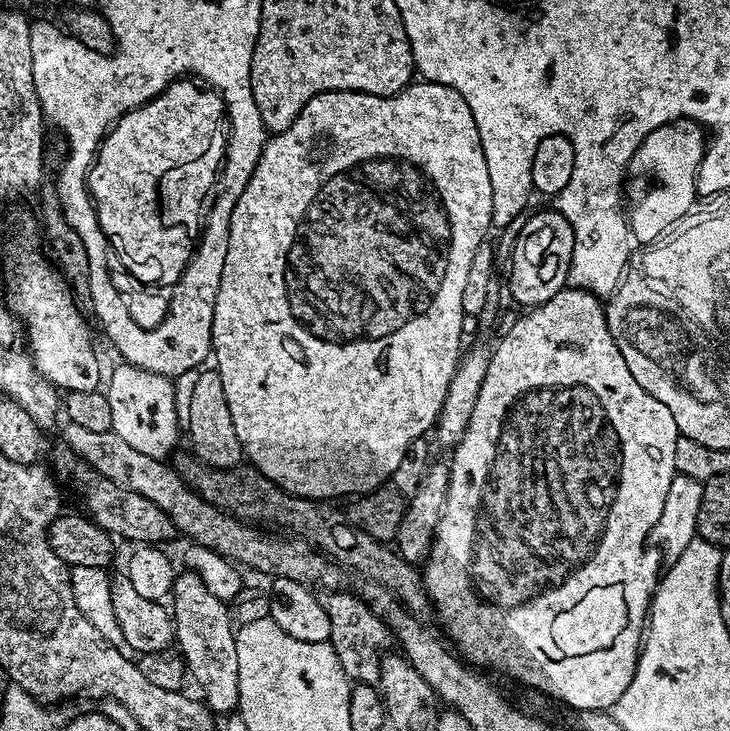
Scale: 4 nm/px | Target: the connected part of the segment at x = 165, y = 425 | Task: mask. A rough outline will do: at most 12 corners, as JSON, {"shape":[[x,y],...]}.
{"shape":[[120,362],[107,377],[111,431],[167,461],[182,423],[167,376]]}

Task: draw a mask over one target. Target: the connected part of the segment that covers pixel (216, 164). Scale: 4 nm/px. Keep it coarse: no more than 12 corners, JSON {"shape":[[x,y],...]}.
{"shape":[[172,81],[104,133],[101,237],[140,284],[192,260],[226,155],[215,88]]}

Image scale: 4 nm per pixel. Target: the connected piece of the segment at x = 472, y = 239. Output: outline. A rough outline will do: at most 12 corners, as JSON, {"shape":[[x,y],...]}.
{"shape":[[323,92],[230,214],[247,463],[373,492],[492,223],[466,98]]}

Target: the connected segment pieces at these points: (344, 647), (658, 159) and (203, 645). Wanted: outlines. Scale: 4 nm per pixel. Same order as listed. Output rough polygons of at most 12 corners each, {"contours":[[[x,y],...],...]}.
{"contours":[[[359,595],[323,601],[349,681],[375,685],[389,625]],[[658,126],[638,146],[630,232],[657,243],[698,200],[705,129]],[[195,571],[172,584],[173,637],[216,714],[239,707],[229,605]]]}

